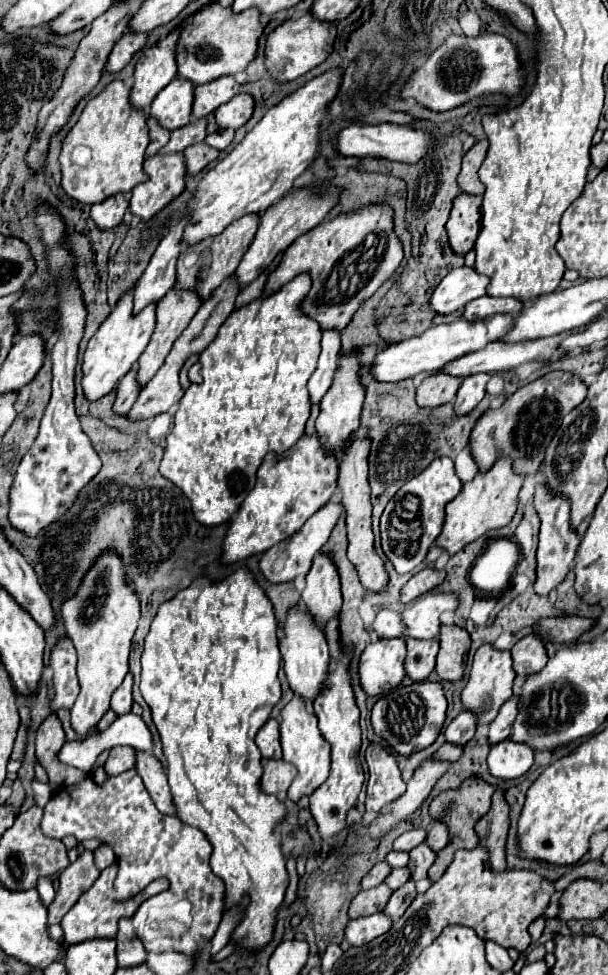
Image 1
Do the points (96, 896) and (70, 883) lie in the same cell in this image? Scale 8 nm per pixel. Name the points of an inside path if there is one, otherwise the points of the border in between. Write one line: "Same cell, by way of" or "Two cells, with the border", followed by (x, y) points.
Two cells, with the border (61, 923), (63, 917), (73, 908), (73, 905), (77, 903), (81, 895), (84, 895), (93, 886), (93, 883), (99, 878), (100, 872)

